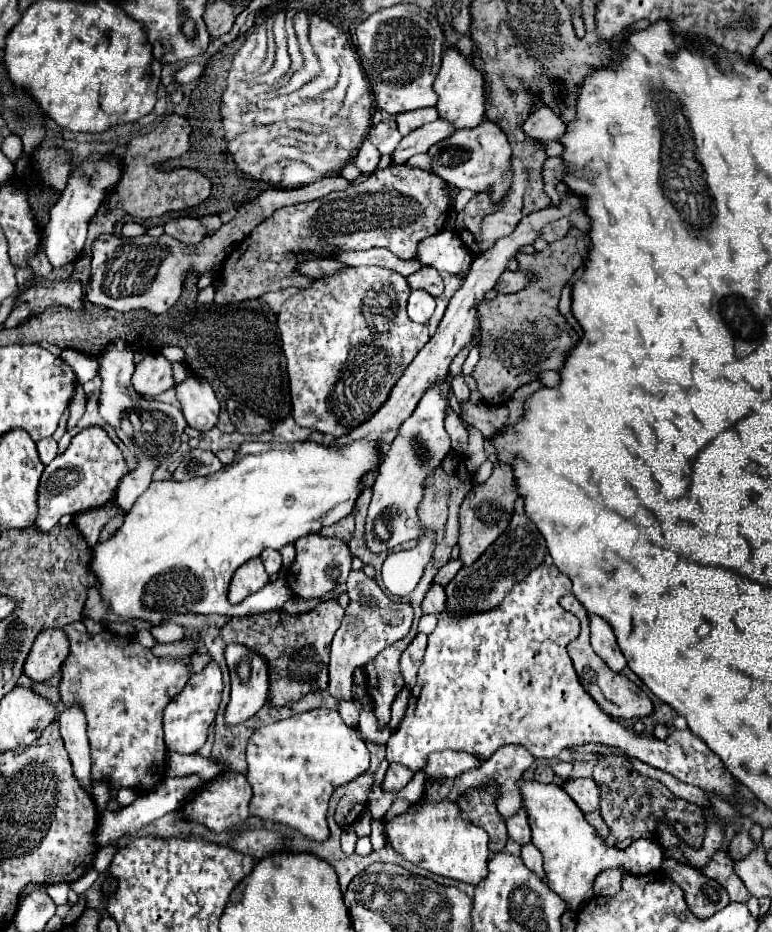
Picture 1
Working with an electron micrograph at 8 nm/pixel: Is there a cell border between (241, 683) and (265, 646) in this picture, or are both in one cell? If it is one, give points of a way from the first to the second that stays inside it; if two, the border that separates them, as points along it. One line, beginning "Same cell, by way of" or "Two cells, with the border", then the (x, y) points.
Two cells, with the border (227, 645), (238, 643), (243, 647), (246, 646), (247, 649), (259, 654), (263, 661), (266, 661), (269, 670), (269, 696), (267, 703)

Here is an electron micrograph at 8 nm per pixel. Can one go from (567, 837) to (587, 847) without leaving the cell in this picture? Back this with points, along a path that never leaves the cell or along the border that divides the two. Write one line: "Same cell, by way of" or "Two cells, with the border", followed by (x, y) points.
Same cell, by way of (577, 844)

